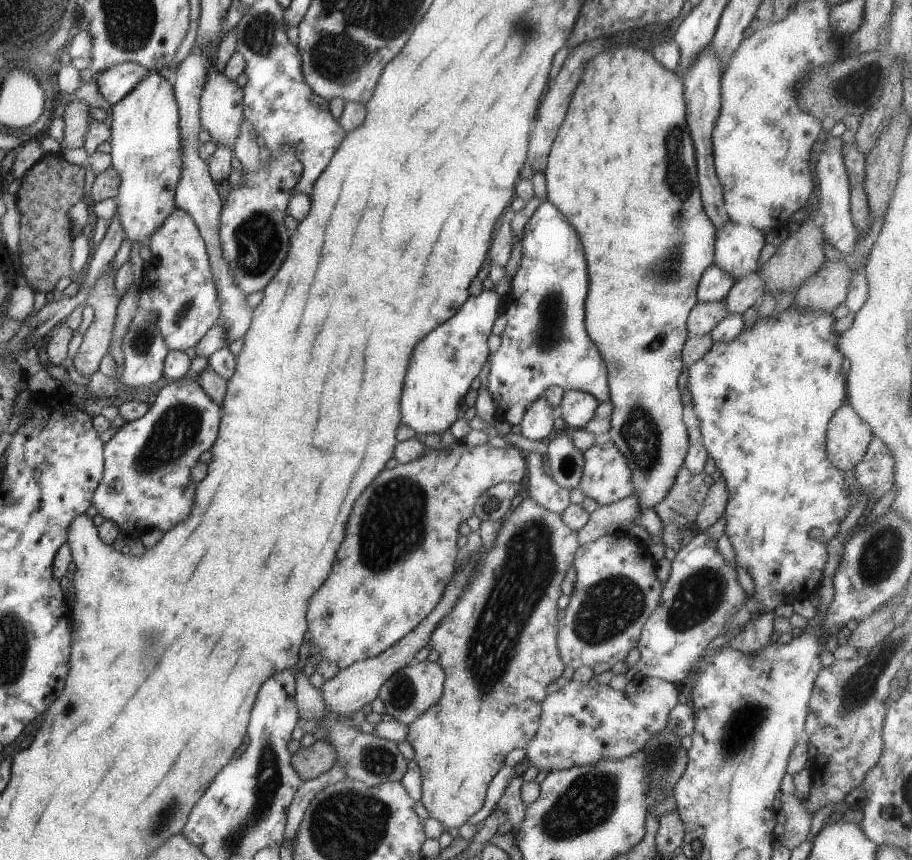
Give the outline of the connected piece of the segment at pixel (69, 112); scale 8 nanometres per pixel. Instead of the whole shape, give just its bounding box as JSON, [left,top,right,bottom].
[59,100,92,154]

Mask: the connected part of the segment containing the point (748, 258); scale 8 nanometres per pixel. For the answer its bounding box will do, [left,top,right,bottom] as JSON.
[713,220,764,283]

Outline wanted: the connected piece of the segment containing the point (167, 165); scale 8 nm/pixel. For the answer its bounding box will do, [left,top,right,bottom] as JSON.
[108,72,181,244]

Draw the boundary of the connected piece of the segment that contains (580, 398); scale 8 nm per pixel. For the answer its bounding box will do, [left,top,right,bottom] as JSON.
[556,389,597,428]

